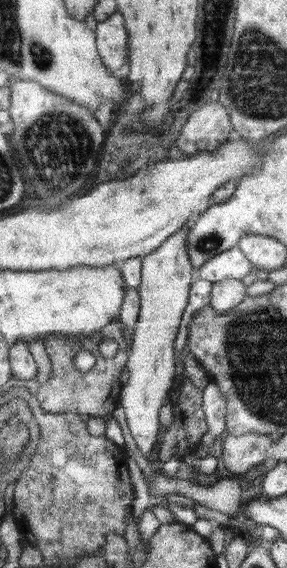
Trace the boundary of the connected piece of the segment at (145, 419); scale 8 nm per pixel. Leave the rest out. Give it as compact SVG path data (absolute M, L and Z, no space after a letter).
M194 219L189 220L189 224L182 230L170 237L158 250L143 258L142 282L139 288L141 294L141 311L138 322L133 329L133 345L126 366L129 372L127 383L123 385L121 392L121 404L125 411L125 418L138 449L143 456L152 454L152 450L158 444L158 434L160 434L160 408L164 406L164 400L170 398L168 392L174 386L174 376L176 376L176 349L175 342L181 334L181 324L183 314L189 305L191 284L197 278L197 270L192 264L188 254L188 237Z

